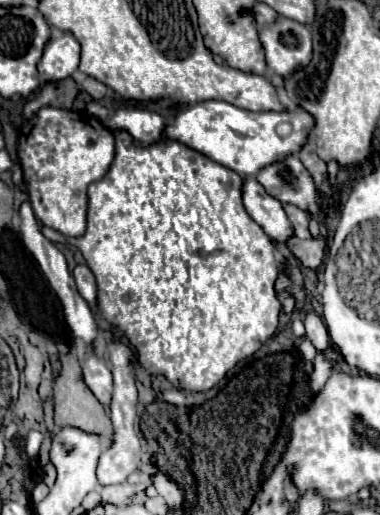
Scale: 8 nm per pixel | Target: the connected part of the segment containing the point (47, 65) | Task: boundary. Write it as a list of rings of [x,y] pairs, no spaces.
[[[57,32],[45,44],[37,70],[43,80],[61,80],[71,76],[79,66],[79,42],[71,32]]]

